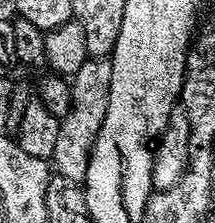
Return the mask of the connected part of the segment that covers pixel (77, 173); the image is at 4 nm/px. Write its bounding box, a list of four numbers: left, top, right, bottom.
[50,58,112,182]

